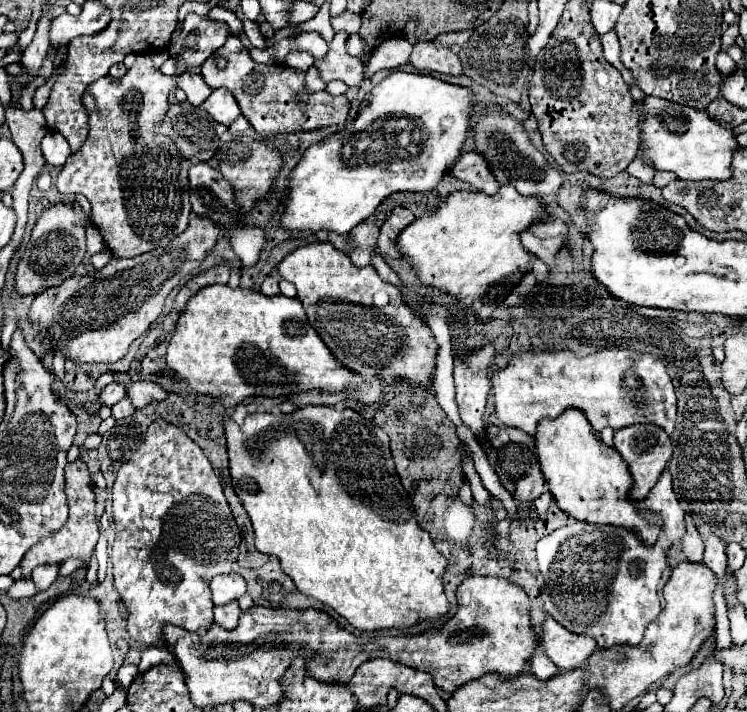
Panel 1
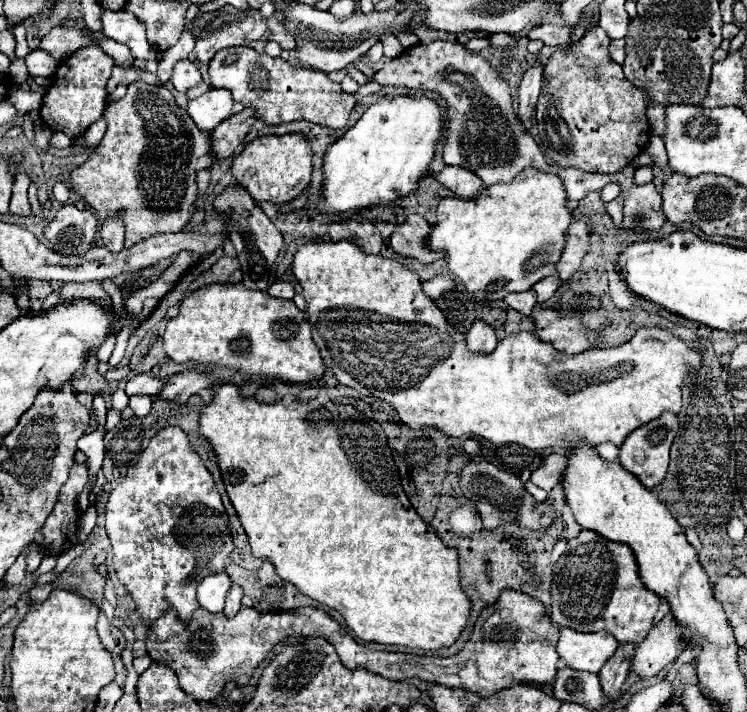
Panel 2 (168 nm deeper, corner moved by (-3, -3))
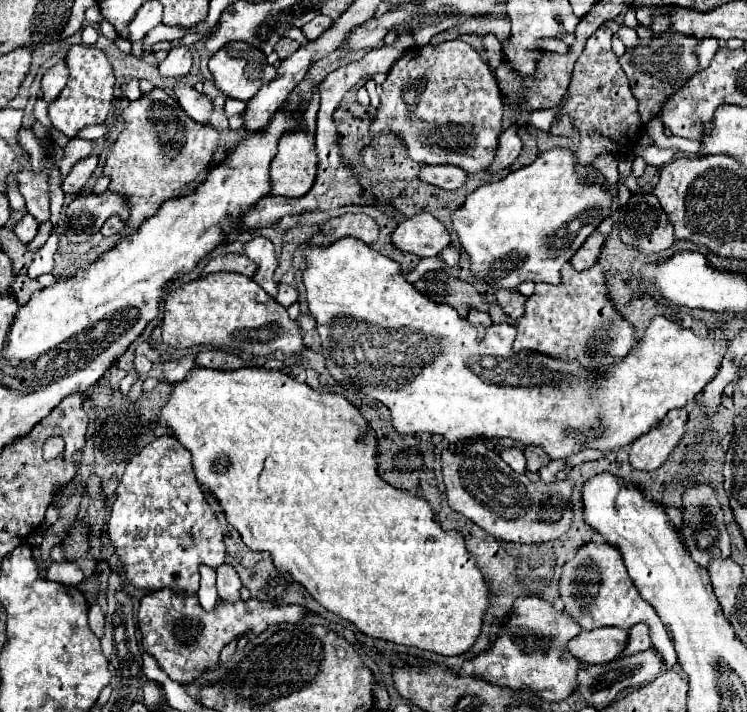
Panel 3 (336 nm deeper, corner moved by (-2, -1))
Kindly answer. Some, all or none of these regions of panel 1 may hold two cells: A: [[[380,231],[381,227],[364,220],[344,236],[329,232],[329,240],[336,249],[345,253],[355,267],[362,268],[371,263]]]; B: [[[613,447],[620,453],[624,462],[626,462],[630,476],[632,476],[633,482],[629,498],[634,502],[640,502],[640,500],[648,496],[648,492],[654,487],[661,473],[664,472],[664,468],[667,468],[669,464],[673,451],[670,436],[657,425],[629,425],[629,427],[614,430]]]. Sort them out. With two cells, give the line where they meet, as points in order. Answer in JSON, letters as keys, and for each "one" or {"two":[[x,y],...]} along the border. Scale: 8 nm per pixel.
{"A":"one","B":"one"}

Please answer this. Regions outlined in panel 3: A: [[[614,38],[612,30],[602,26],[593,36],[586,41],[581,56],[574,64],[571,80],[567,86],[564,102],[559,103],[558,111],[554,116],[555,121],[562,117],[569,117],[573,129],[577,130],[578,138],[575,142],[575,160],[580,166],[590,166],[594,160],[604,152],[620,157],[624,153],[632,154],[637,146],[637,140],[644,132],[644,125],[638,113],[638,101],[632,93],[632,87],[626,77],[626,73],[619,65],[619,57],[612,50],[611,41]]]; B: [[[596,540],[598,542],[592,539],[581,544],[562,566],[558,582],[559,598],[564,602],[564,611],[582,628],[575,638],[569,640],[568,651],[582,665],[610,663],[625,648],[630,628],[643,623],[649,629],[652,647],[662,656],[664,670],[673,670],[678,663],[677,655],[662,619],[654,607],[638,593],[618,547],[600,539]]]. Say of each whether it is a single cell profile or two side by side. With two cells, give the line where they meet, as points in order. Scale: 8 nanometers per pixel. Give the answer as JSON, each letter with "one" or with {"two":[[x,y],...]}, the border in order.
{"A":"one","B":{"two":[[582,631],[606,625],[621,627],[627,631]]}}

